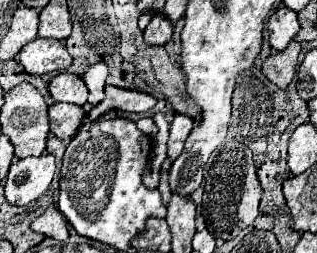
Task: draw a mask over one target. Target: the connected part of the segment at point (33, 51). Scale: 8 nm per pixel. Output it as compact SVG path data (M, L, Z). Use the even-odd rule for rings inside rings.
M33 39L19 51L19 61L31 75L45 75L51 71L65 71L71 65L71 55L63 41Z

